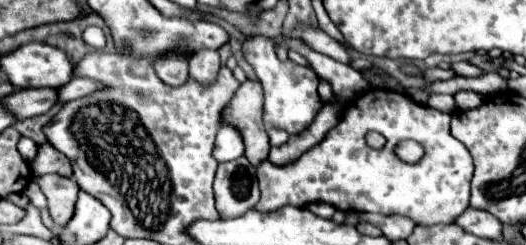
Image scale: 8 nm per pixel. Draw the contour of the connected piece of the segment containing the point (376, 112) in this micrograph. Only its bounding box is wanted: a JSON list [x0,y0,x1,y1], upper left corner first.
[255,88,473,226]

